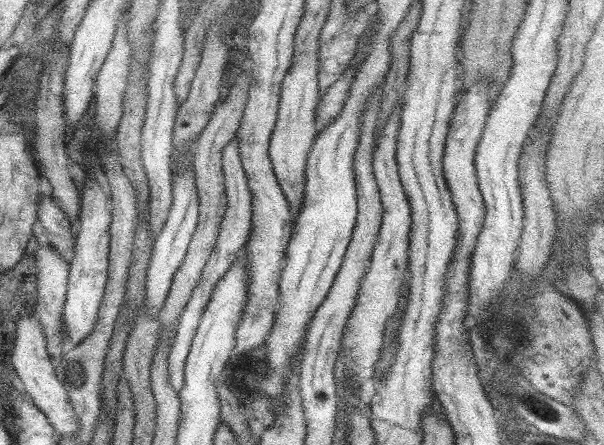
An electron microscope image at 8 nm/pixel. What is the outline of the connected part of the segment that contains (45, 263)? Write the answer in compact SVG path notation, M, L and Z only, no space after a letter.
M37 245L33 251L34 269L36 269L36 291L34 295L35 305L33 307L34 317L40 322L45 340L46 351L52 361L58 362L66 346L62 345L63 339L59 334L59 323L61 319L62 306L69 275L69 263L50 245Z

